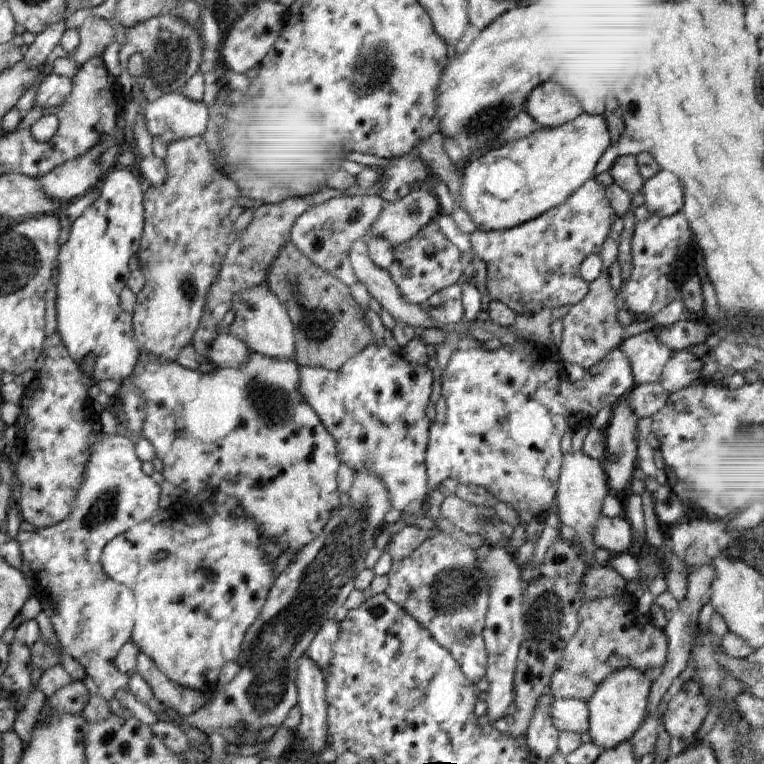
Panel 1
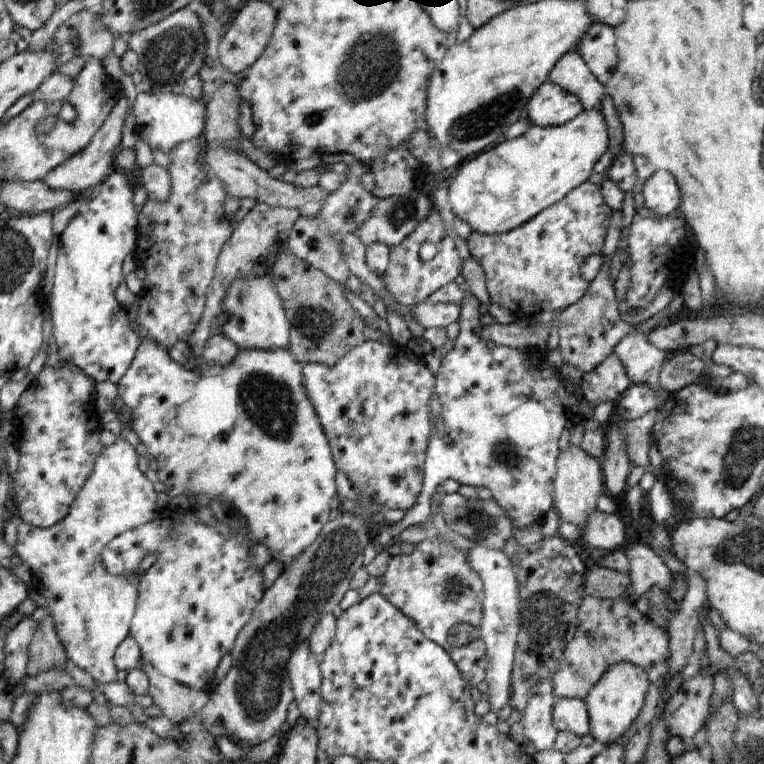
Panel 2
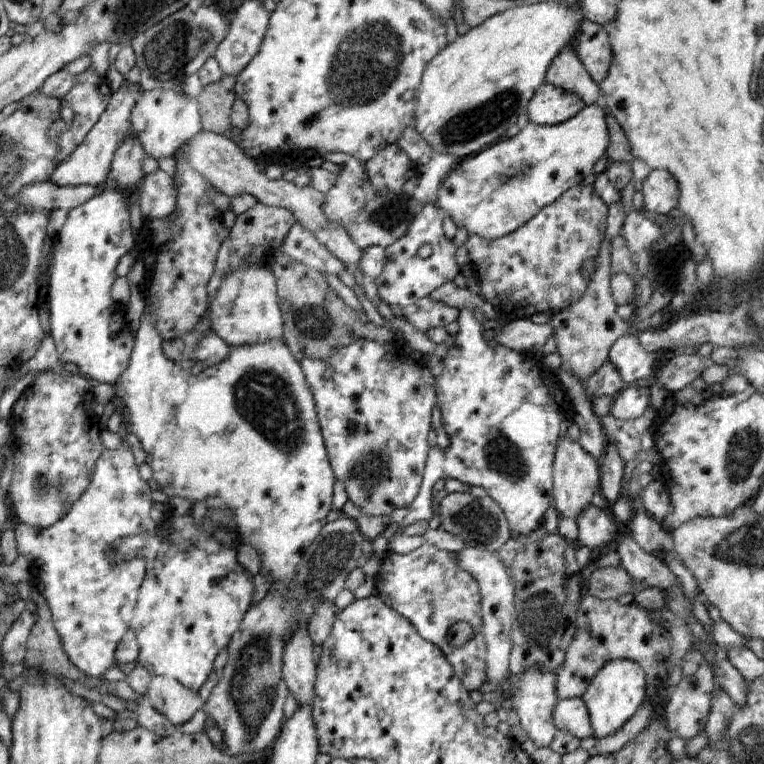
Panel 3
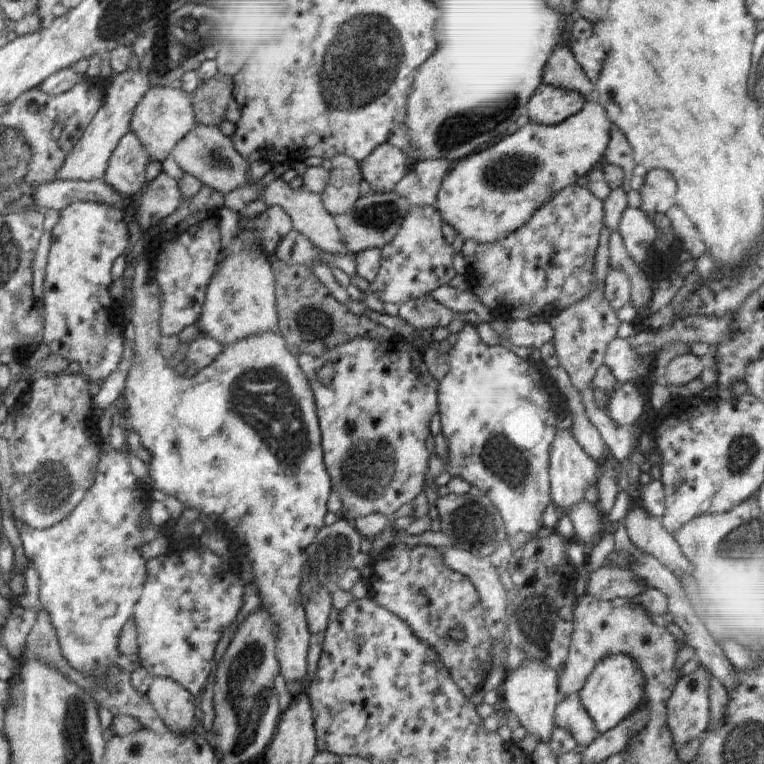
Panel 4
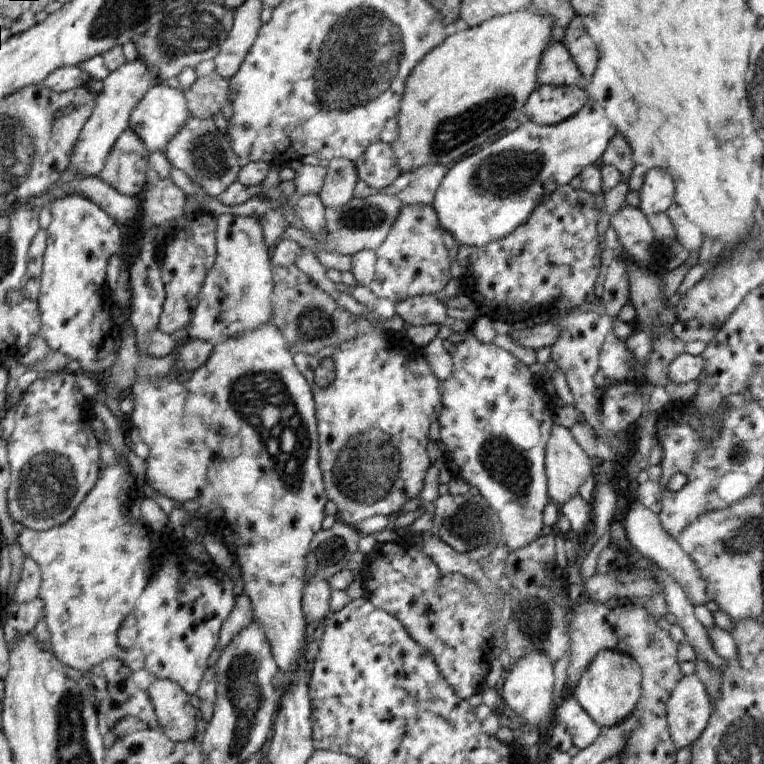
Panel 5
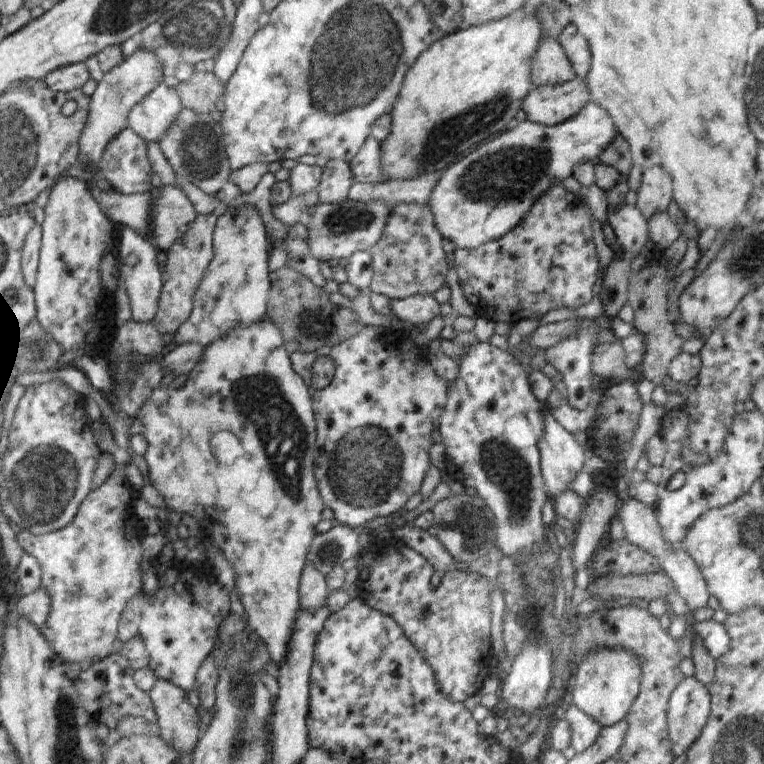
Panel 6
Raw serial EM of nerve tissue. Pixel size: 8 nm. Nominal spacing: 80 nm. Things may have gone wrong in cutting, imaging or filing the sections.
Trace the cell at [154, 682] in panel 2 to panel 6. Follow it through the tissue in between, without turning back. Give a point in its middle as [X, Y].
[177, 720]

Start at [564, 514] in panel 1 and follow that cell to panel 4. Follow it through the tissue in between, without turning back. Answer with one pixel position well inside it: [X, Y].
[572, 471]

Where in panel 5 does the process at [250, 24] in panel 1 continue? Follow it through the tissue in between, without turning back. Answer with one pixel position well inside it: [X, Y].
[240, 42]

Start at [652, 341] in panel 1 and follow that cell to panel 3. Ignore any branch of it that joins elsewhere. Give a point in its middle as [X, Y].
[636, 367]

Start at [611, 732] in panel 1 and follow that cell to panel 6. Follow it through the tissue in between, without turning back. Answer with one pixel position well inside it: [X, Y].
[606, 682]

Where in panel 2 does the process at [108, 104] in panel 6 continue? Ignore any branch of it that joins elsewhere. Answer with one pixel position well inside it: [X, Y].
[90, 167]

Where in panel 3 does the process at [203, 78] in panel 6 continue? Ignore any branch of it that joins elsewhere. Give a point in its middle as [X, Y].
[215, 101]

